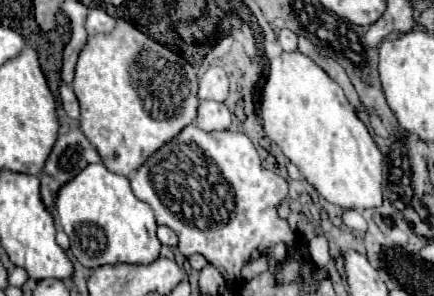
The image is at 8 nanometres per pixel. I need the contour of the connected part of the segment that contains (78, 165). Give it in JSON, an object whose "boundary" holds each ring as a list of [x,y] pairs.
{"boundary":[[[61,124],[57,142],[41,172],[41,198],[51,212],[57,190],[93,162],[101,162],[101,158],[79,126]]]}

